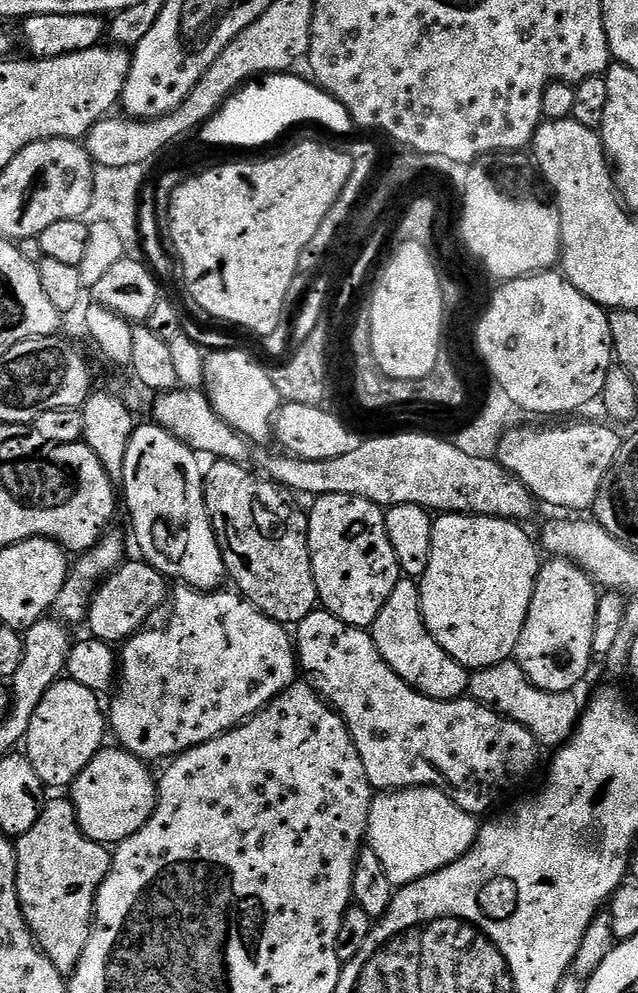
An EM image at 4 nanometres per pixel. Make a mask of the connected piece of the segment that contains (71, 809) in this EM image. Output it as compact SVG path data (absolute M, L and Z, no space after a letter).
M71 799L52 800L40 809L38 822L26 830L15 841L16 850L16 889L20 899L20 909L24 921L36 939L41 952L54 962L56 969L71 974L82 958L82 950L86 950L86 942L90 942L92 921L96 915L96 895L112 865L112 852L105 845L94 842L84 835L80 823L76 821L76 807Z

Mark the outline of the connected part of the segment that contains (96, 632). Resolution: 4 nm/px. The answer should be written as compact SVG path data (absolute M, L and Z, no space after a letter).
M143 558L125 559L124 563L114 570L100 585L97 591L93 594L92 600L89 602L89 610L86 621L86 628L89 628L91 639L100 640L104 644L113 646L123 645L124 641L130 636L136 635L137 632L145 631L149 627L152 615L155 614L156 608L160 608L169 603L170 588L168 592L169 581L166 577L155 569L154 566L147 563Z

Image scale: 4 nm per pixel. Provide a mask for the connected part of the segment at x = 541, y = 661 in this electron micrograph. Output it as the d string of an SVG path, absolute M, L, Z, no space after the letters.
M552 558L541 563L534 586L526 626L518 638L514 659L535 688L547 692L571 692L579 689L588 667L594 663L594 618L600 601L597 585L577 564Z

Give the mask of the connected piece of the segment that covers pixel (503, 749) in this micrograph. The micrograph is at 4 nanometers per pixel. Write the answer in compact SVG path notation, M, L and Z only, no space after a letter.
M317 610L295 625L294 647L303 675L305 672L309 676L305 677L312 687L346 722L373 789L391 792L401 788L436 788L462 810L481 814L491 810L492 803L503 794L504 787L518 787L535 770L541 745L526 726L504 719L471 698L435 700L415 692L406 681L398 678L398 674L394 674L394 670L390 670L382 654L378 654L371 631L350 626L333 612Z

